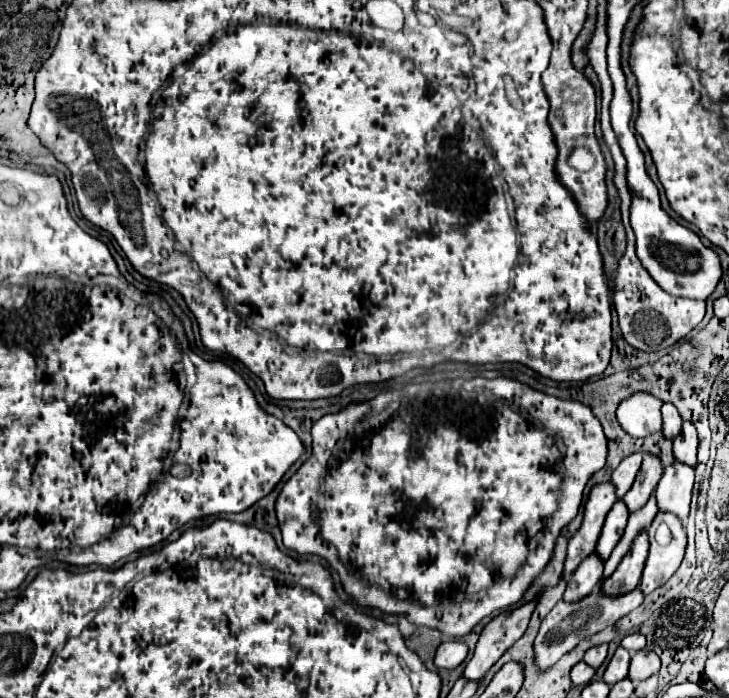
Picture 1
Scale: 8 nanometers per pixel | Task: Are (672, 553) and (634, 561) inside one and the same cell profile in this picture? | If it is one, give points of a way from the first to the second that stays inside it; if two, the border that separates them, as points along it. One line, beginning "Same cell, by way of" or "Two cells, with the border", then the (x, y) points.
Two cells, with the border (639, 588), (641, 576), (644, 572), (645, 560), (648, 558), (649, 553), (649, 535), (647, 534), (646, 528)

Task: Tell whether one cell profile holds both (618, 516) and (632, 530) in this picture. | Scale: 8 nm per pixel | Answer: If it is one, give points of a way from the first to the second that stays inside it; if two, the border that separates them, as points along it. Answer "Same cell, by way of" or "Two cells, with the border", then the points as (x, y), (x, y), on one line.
Two cells, with the border (605, 562), (612, 554), (614, 547), (620, 542), (627, 527), (630, 513)

